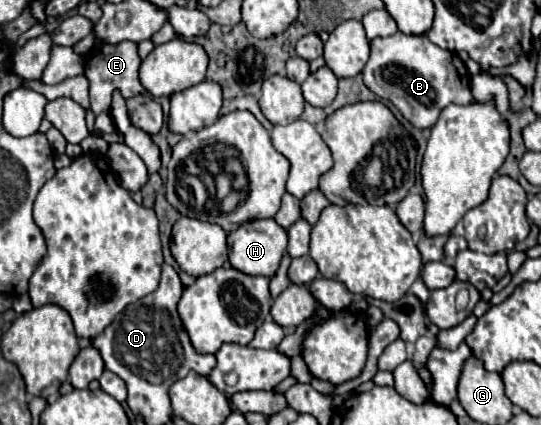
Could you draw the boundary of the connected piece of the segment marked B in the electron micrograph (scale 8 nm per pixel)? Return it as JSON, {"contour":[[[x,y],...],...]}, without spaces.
{"contour":[[[395,32],[387,38],[371,40],[371,56],[363,68],[363,82],[373,94],[395,104],[403,118],[421,130],[433,128],[445,106],[473,102],[465,64],[457,54],[429,42],[425,34],[407,36]]]}

